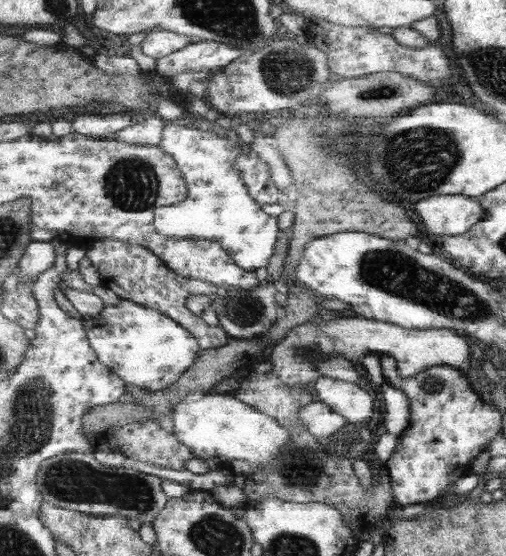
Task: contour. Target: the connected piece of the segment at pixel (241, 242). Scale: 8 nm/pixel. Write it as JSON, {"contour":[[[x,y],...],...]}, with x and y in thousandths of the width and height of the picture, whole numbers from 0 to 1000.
{"contour":[[[326,223],[318,266],[354,295],[374,331],[374,351],[364,363],[308,376],[306,408],[318,423],[435,435],[476,480],[502,489],[510,482],[526,482],[542,460],[543,442],[553,426],[553,408],[551,390],[532,388],[518,378],[518,367],[506,363],[496,351],[474,317],[474,308],[464,306],[466,288],[474,284],[474,277],[482,277],[486,264],[470,252],[435,248],[417,232]]]}

